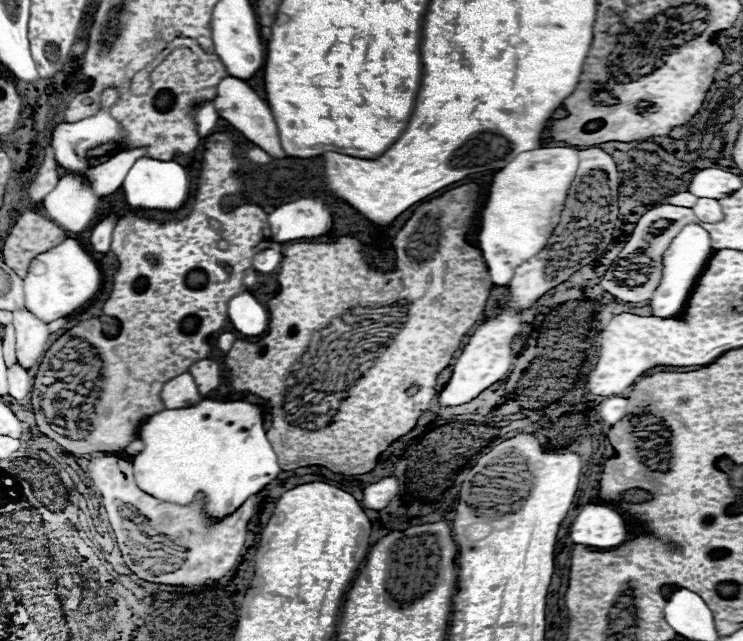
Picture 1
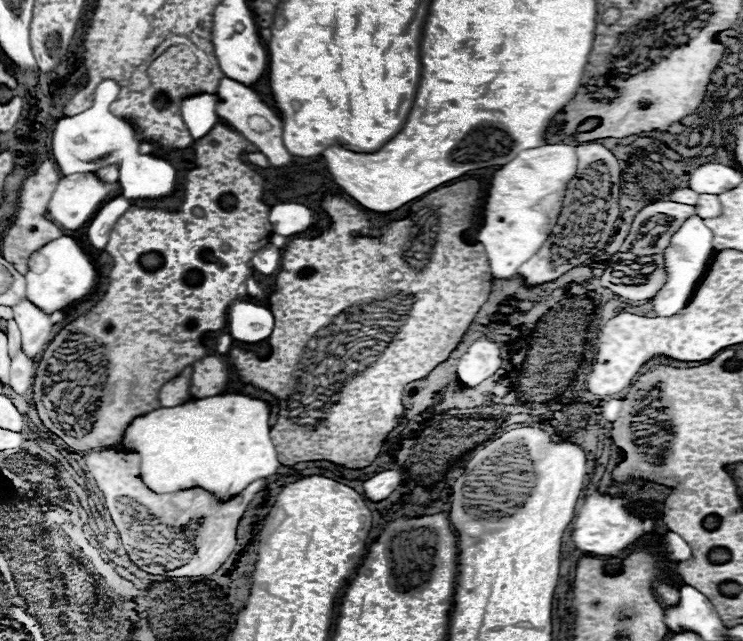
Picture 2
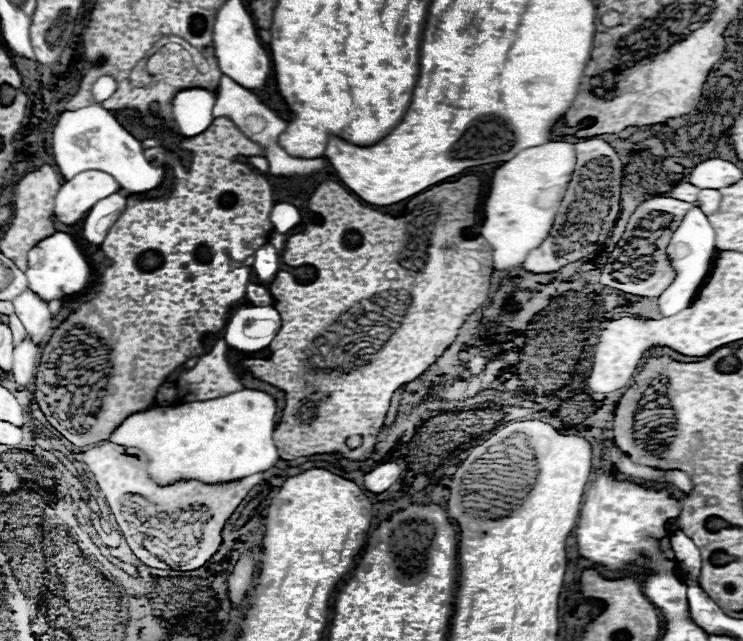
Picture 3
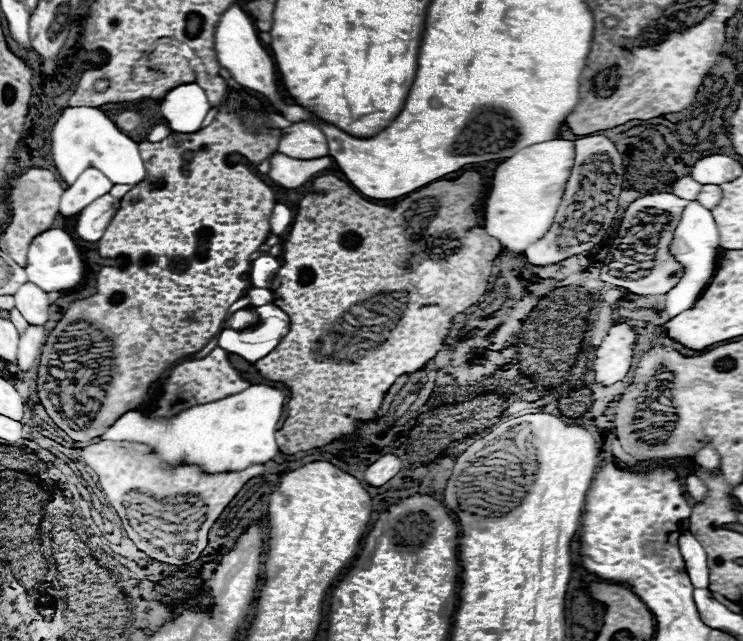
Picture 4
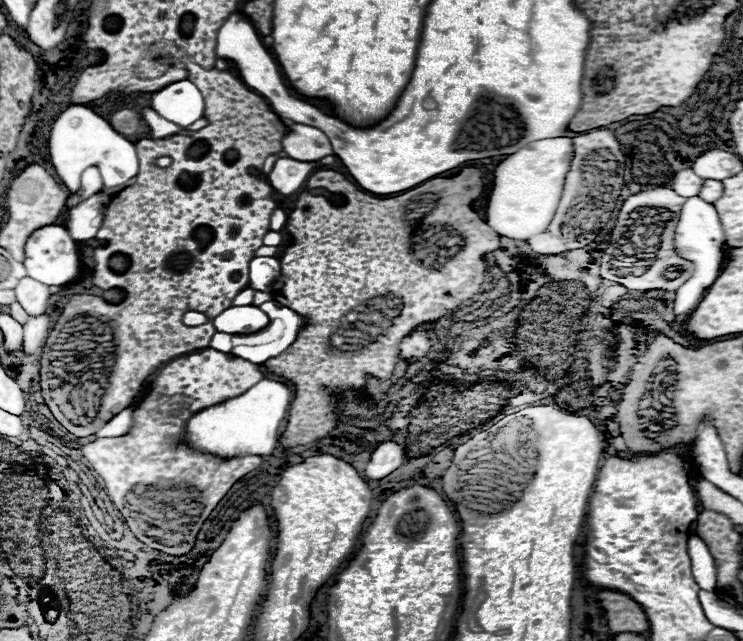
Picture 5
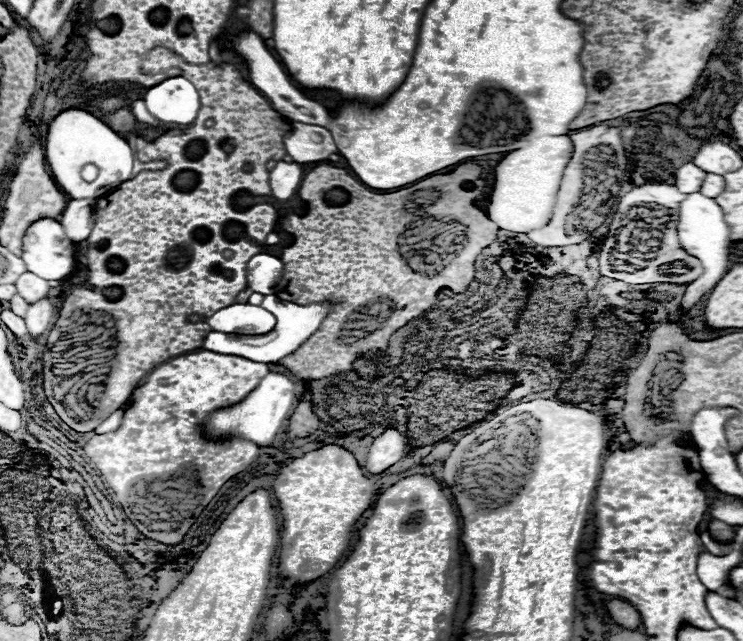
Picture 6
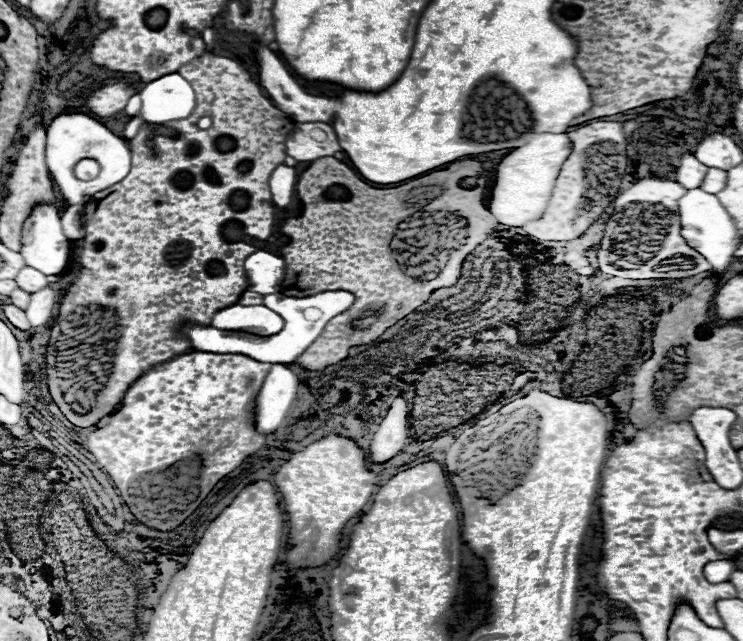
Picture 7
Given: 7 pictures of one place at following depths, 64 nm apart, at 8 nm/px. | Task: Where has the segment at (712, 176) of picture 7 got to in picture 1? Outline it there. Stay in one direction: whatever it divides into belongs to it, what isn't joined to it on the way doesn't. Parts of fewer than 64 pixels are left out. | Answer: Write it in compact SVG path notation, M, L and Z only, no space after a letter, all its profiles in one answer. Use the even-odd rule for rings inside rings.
M698 198L698 204L692 208L696 218L700 222L708 222L708 224L714 224L714 222L720 222L724 218L722 214L722 208L720 208L720 202L716 200L710 200L710 198Z

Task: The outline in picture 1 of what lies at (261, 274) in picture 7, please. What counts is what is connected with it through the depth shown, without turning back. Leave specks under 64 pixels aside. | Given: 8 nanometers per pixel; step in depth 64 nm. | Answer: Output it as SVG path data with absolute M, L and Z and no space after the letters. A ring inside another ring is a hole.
M268 246L252 258L252 268L262 274L276 272L282 262L282 246Z

